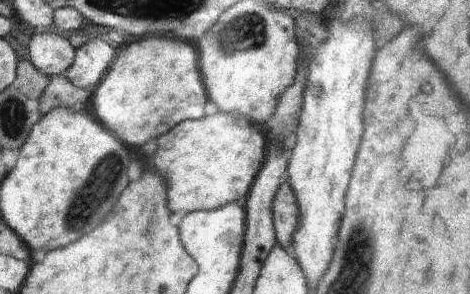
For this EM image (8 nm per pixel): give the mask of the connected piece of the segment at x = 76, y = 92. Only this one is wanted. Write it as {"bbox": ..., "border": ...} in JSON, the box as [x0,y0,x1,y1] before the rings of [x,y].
{"bbox":[40,75,93,116],"border":[[[65,75],[49,78],[49,83],[40,97],[40,113],[43,116],[58,107],[80,111],[92,97],[93,90],[91,88],[76,86]]]}

